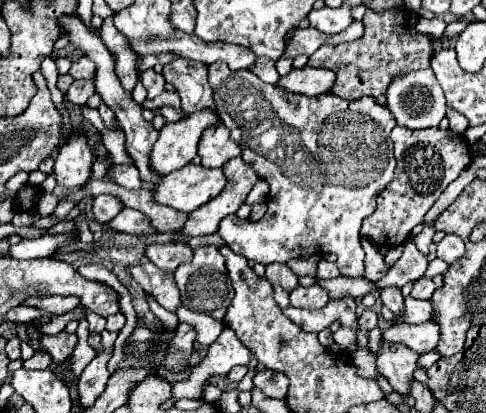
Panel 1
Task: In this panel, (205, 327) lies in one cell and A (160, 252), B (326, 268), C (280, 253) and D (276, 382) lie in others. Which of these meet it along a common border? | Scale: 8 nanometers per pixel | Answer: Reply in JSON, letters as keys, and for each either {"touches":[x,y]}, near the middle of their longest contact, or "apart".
{"A":"apart","B":"apart","C":"apart","D":"apart"}

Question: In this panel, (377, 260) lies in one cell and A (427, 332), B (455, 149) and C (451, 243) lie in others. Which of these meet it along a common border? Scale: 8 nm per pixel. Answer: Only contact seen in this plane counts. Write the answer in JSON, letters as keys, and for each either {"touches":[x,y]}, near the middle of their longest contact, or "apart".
{"A":"apart","B":{"touches":[371,241]},"C":"apart"}

